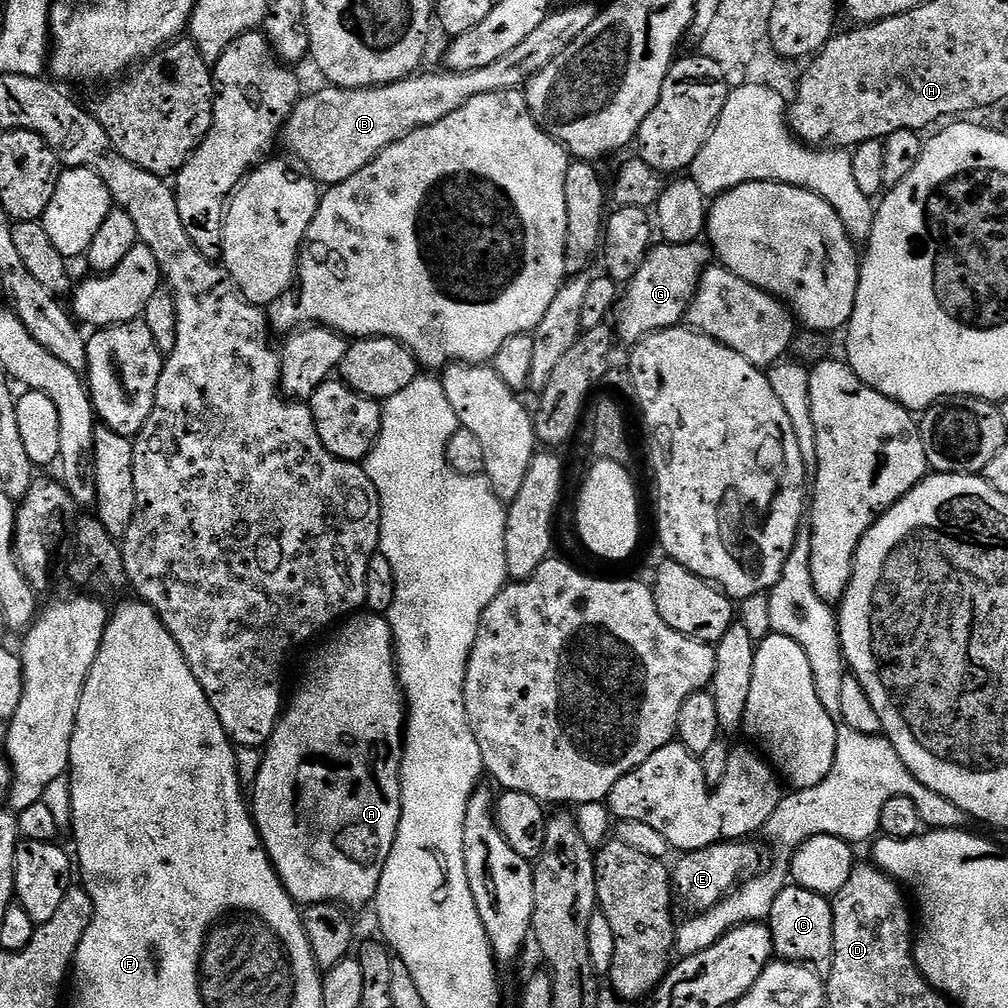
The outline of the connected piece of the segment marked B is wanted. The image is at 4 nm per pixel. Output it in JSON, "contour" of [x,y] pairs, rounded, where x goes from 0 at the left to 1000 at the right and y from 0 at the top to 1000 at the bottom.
{"contour":[[[571,4],[568,8],[560,8],[557,12],[545,11],[544,17],[518,42],[518,46],[510,46],[502,58],[494,58],[494,62],[486,62],[486,65],[478,65],[478,69],[465,71],[418,70],[412,75],[405,75],[390,83],[381,83],[377,87],[335,87],[321,85],[318,91],[299,94],[294,108],[282,122],[280,140],[288,150],[303,163],[305,174],[317,185],[337,183],[343,177],[355,173],[359,165],[363,165],[383,145],[403,137],[412,127],[427,125],[442,113],[450,113],[468,97],[487,91],[507,91],[519,88],[526,76],[534,73],[585,22],[589,22],[593,11],[592,5]]]}

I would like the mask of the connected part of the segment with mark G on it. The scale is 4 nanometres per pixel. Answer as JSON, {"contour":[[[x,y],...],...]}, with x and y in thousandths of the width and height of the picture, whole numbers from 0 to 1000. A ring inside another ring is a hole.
{"contour":[[[652,241],[643,249],[633,272],[618,287],[609,307],[610,332],[623,343],[630,343],[647,329],[670,325],[683,313],[688,292],[699,266],[707,261],[708,251],[701,241]],[[611,317],[611,319],[610,319]]]}

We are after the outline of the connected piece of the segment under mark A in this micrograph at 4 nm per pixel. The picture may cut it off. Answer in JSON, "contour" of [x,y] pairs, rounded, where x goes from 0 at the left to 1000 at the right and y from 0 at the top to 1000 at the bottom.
{"contour":[[[353,609],[348,613],[342,614],[336,620],[333,632],[326,637],[321,643],[321,648],[313,655],[313,660],[310,663],[310,668],[306,671],[306,676],[299,681],[294,687],[294,691],[285,695],[284,701],[281,703],[278,716],[274,719],[272,728],[268,731],[264,741],[260,746],[258,763],[254,769],[254,777],[248,782],[248,805],[251,813],[254,814],[254,821],[258,824],[258,830],[262,836],[262,842],[265,843],[266,849],[270,852],[270,861],[276,867],[276,871],[280,875],[280,879],[288,887],[288,891],[294,894],[295,898],[305,899],[307,897],[336,897],[346,903],[352,901],[361,901],[370,896],[373,892],[373,884],[375,883],[375,875],[379,871],[379,863],[383,859],[383,851],[387,851],[387,843],[393,834],[395,827],[395,815],[397,814],[397,805],[399,804],[399,792],[397,791],[397,752],[401,748],[401,724],[403,721],[403,695],[401,692],[401,684],[397,681],[397,673],[393,666],[393,644],[389,638],[389,623],[385,619],[384,614],[377,609]]]}

